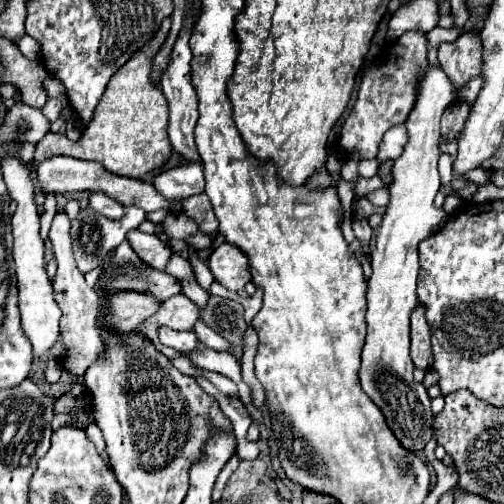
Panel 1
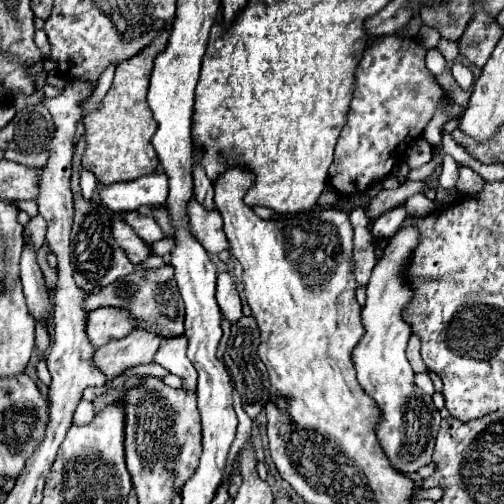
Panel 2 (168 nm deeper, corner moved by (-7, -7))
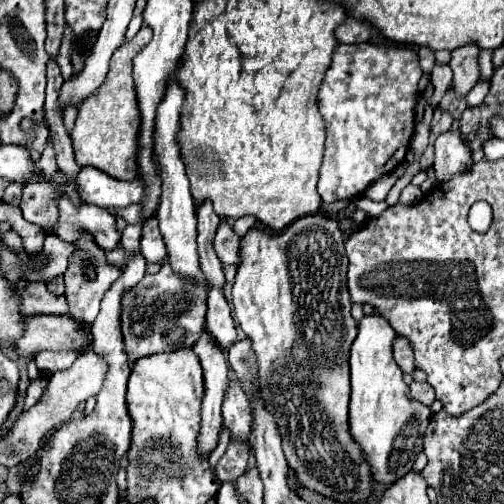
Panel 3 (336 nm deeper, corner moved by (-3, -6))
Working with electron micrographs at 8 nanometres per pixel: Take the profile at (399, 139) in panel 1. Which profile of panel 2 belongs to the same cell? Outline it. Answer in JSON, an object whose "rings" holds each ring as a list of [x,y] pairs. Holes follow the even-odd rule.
{"rings":[[[460,166],[460,182],[456,184],[458,190],[462,194],[468,194],[468,196],[478,196],[478,192],[482,190],[484,186],[484,178],[480,174],[476,174],[472,168],[468,166]]]}

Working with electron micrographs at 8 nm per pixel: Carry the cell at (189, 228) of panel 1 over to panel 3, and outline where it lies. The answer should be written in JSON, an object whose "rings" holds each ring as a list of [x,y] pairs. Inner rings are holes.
{"rings":[[[132,205],[132,207],[128,207],[128,209],[114,211],[114,215],[124,217],[128,223],[138,223],[138,221],[142,219],[142,207],[140,207],[140,205]]]}

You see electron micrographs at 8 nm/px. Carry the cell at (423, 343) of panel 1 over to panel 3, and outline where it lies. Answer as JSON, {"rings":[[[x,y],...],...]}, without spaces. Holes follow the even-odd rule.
{"rings":[[[398,337],[394,341],[394,359],[404,373],[412,373],[416,369],[414,367],[414,353],[412,353],[412,347],[410,347],[408,339]]]}

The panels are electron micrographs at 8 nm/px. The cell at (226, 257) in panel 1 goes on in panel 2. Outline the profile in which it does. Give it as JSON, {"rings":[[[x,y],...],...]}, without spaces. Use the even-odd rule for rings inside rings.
{"rings":[[[228,272],[218,274],[216,300],[218,300],[218,304],[220,304],[222,316],[224,316],[230,324],[236,324],[236,320],[240,320],[240,316],[242,316],[242,304],[240,304],[240,296],[238,296],[236,284],[232,282],[232,278],[230,278]]]}

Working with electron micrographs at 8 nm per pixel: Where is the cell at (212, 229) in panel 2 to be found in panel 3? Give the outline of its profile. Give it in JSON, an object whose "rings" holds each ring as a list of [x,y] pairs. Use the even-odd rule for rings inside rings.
{"rings":[[[220,219],[220,225],[214,235],[214,251],[222,263],[238,263],[238,249],[240,237],[232,231],[226,219]]]}

